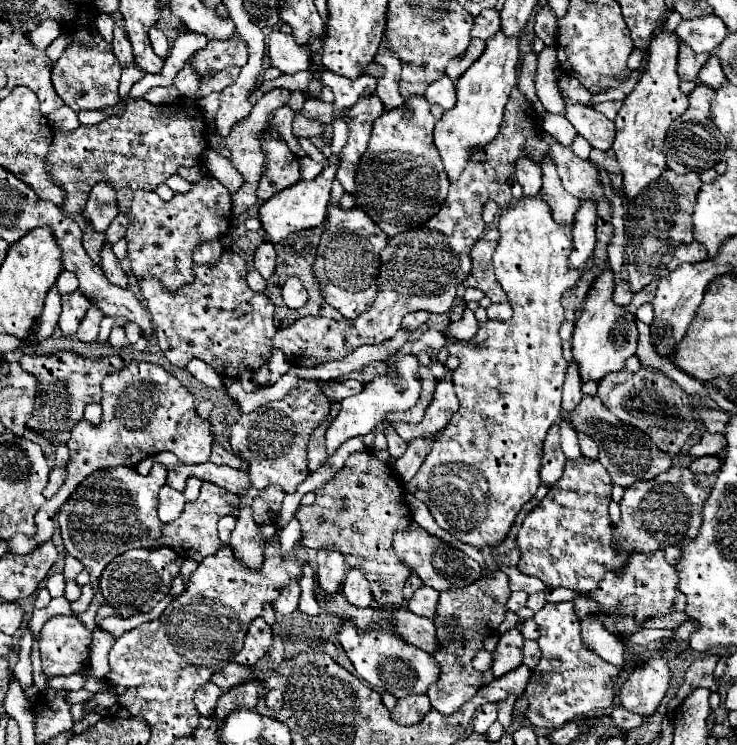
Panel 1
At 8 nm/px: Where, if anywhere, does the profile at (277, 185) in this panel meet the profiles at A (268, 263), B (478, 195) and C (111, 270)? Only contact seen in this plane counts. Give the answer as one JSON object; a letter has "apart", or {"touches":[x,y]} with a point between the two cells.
{"A":"apart","B":"apart","C":"apart"}

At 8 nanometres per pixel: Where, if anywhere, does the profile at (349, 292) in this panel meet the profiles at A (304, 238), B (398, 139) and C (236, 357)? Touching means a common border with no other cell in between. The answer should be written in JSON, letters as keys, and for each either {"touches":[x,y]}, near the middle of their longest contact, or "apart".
{"A":{"touches":[318,282]},"B":{"touches":[372,220]},"C":"apart"}

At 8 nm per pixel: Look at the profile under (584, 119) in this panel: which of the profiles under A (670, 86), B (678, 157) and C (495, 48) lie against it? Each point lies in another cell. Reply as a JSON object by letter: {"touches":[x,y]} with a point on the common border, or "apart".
{"A":{"touches":[615,133]},"B":"apart","C":"apart"}

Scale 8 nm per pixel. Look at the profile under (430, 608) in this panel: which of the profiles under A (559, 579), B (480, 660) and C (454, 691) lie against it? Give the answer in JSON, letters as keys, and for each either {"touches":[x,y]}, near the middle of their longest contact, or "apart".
{"A":"apart","B":"apart","C":{"touches":[437,605]}}

